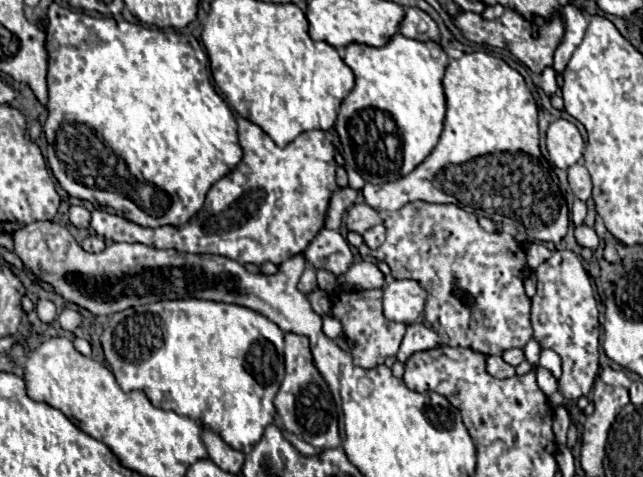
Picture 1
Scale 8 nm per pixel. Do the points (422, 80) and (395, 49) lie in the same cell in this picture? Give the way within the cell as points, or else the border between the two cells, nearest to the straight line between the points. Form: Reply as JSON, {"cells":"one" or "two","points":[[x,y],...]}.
{"cells":"one","points":[[410,52]]}

